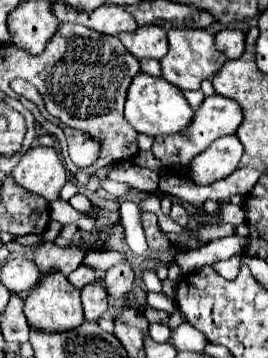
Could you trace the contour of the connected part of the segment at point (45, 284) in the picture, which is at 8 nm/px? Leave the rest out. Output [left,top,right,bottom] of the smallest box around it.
[25,273,83,331]

